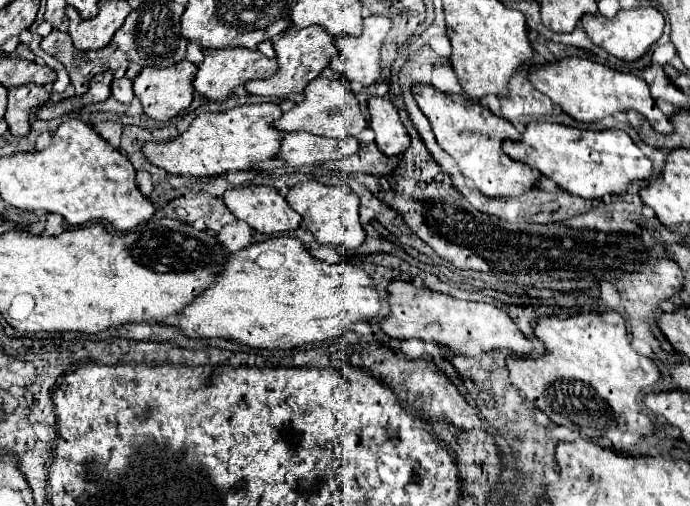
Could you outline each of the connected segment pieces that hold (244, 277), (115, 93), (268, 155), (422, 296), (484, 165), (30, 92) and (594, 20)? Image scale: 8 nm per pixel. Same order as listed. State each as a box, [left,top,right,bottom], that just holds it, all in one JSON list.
[[180,237,380,349],[112,79,134,103],[144,103,282,177],[380,281,534,357],[412,85,542,199],[6,85,50,137],[582,7,664,61]]

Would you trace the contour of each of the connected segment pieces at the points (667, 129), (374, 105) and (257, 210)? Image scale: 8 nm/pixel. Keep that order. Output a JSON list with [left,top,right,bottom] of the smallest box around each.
[[528,57,674,135],[368,97,410,157],[224,187,302,235]]

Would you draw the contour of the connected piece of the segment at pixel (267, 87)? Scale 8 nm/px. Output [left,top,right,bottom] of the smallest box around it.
[244,25,336,97]

